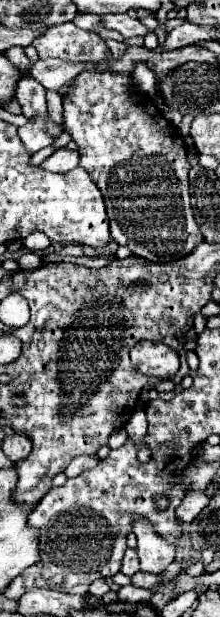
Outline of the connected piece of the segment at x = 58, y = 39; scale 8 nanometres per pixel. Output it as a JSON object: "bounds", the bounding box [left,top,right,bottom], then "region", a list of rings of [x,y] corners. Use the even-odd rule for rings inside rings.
{"bounds":[32,23,110,63],"region":[[[74,23],[50,27],[32,43],[40,59],[56,57],[70,63],[100,63],[110,59],[110,49],[104,39],[92,31],[82,31]]]}

